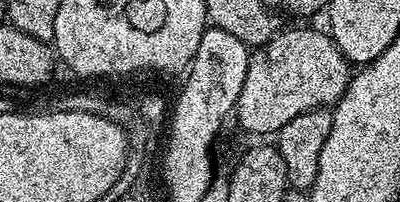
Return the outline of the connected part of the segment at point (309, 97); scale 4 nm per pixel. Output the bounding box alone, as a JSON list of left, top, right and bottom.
[236,29,351,134]

